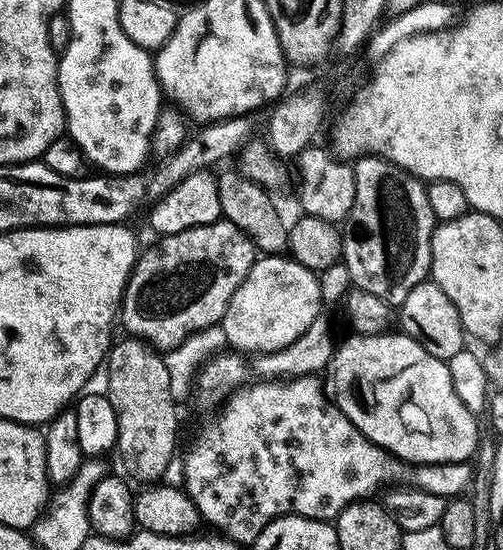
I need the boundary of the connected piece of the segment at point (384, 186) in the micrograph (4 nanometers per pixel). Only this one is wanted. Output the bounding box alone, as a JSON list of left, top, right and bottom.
[341,157,435,307]

